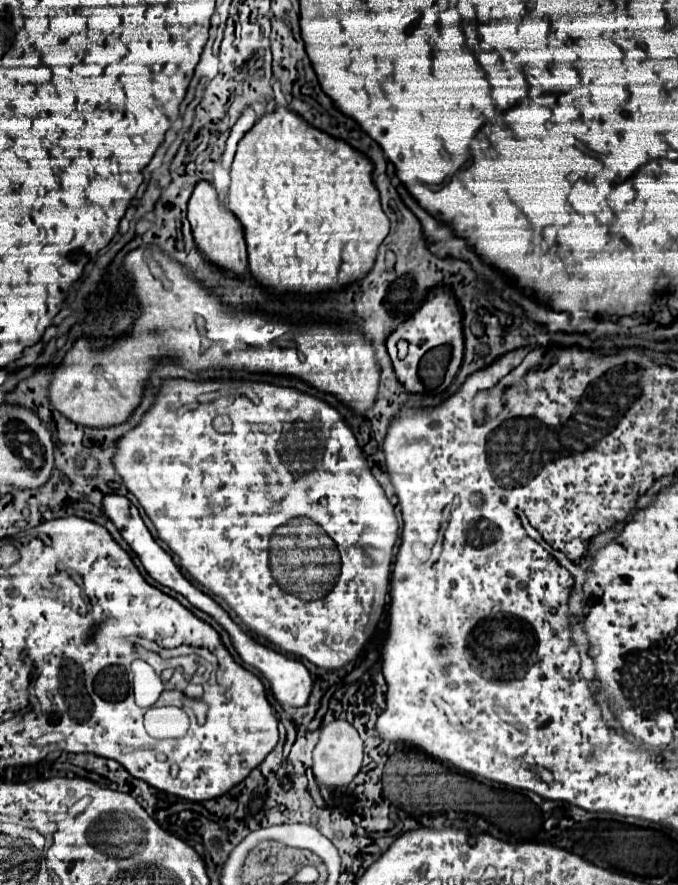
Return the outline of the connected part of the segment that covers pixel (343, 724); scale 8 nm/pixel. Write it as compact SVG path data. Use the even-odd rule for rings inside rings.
M336 719L320 729L320 741L314 747L314 777L322 789L338 791L346 789L348 783L354 779L354 775L362 767L362 739L352 723L346 719Z

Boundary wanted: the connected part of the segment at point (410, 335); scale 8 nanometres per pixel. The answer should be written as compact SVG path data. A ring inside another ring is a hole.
M438 285L438 287L430 289L430 293L426 293L426 301L422 301L422 305L418 305L418 309L414 309L414 313L406 321L402 321L402 325L398 325L398 329L394 329L394 333L390 333L390 337L386 339L386 347L388 347L388 355L392 359L394 371L406 389L418 385L416 367L418 367L418 361L422 359L422 355L426 351L430 351L432 347L438 347L444 343L452 345L454 355L464 353L462 309L458 309L458 301L454 301L454 293L450 293L450 289L442 289L442 285ZM398 339L406 339L410 343L408 355L404 359L398 357L398 347L396 347Z

